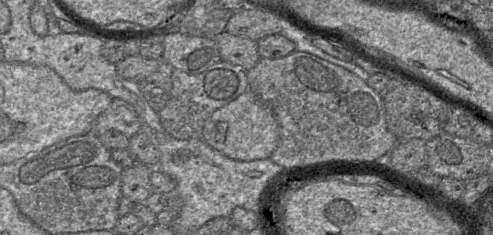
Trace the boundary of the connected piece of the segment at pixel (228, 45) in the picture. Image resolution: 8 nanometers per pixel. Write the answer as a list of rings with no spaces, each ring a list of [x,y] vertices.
[[[224,31],[214,38],[222,61],[245,71],[252,69],[261,59],[257,41],[239,37]]]

